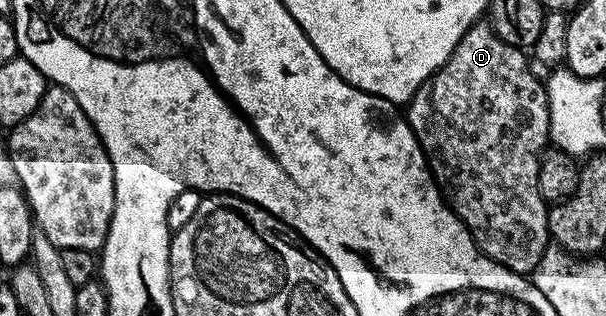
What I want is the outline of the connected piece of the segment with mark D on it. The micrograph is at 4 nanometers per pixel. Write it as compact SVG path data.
M471 22L468 33L460 37L454 52L448 57L448 61L440 68L435 75L431 75L420 85L420 89L411 97L408 106L404 111L404 118L409 123L416 141L422 146L430 165L430 174L434 176L434 182L438 184L443 196L448 200L450 208L457 213L460 221L470 231L470 236L476 241L476 245L492 261L512 269L517 275L529 276L537 269L537 263L541 255L545 253L548 244L551 242L550 226L548 225L548 203L542 198L541 189L538 187L538 166L540 156L547 150L550 139L549 101L546 97L546 88L543 80L534 76L530 68L531 60L526 60L527 52L521 47L508 45L508 41L501 39L489 22Z

